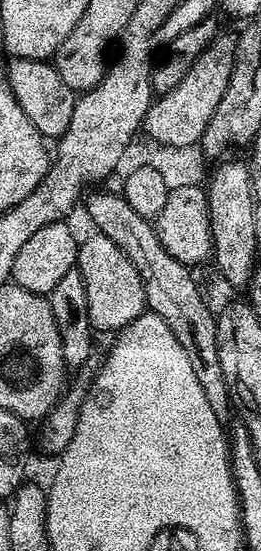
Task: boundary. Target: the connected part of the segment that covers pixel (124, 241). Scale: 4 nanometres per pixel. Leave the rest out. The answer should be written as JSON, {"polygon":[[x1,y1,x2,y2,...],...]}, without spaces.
{"polygon":[[121,193,94,194,88,198,85,199,86,210,90,213,91,220,98,225,95,226,97,233,108,236,108,240,119,246,128,260,132,260,144,284,147,307,156,312,159,318,163,318,168,328,172,328,172,336,180,340,180,348,184,348,188,355,188,361,196,371,196,380,200,380,200,388,204,388,204,397,211,405,212,412,216,412,216,420,223,424,229,423,232,395,224,376,224,368,220,365,220,348,216,336,218,320,215,311,206,307,206,302,198,291,198,282,190,275,193,274,191,267,168,256,166,249,160,244,155,223,149,218,139,216]]}

